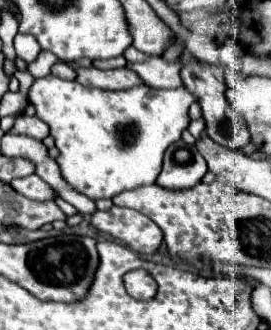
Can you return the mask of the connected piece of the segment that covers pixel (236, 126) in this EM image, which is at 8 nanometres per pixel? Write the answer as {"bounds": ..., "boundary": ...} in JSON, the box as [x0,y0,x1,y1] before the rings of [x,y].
{"bounds":[181,59,251,149],"boundary":[[[191,59],[183,69],[181,69],[181,79],[183,85],[193,93],[203,109],[203,119],[205,119],[205,133],[219,145],[225,145],[229,149],[243,149],[251,137],[245,121],[239,117],[239,113],[229,105],[229,99],[225,97],[227,81],[223,77],[223,69],[217,65],[201,65],[197,59]]]}

